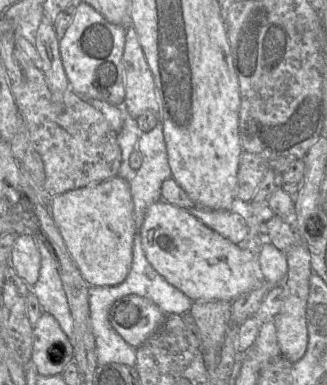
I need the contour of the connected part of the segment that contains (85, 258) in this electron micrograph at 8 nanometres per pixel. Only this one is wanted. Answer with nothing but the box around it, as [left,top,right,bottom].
[51,177,135,286]

